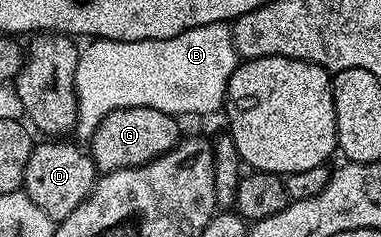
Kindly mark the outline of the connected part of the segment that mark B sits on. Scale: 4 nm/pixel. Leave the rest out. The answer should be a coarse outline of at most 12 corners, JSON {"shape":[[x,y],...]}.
{"shape":[[227,24],[94,39],[74,74],[76,135],[116,109],[221,112]]}

